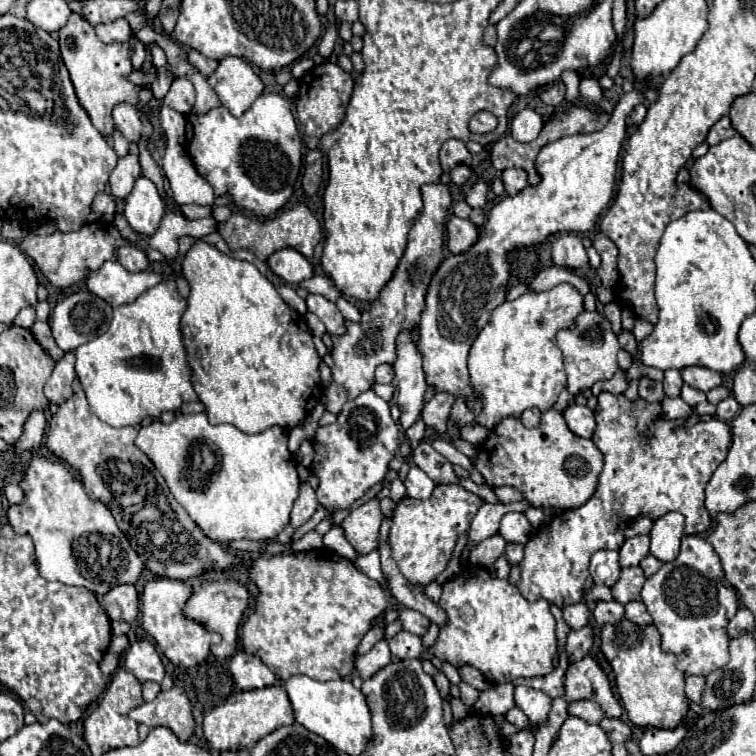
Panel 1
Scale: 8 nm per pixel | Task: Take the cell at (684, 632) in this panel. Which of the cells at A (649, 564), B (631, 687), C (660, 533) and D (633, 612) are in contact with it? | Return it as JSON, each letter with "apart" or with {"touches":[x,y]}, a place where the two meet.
{"A":{"touches":[657,571]},"B":{"touches":[669,651]},"C":{"touches":[678,551]},"D":{"touches":[647,610]}}

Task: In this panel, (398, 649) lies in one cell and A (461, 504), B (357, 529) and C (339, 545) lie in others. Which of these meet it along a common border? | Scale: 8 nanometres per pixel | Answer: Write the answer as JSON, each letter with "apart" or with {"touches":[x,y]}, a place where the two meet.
{"A":"apart","B":"apart","C":"apart"}

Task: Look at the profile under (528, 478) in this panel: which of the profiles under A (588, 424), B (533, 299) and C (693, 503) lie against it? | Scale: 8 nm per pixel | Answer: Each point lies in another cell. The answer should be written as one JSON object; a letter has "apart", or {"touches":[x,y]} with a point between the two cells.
{"A":{"touches":[571,430]},"B":{"touches":[502,420]},"C":{"touches":[597,479]}}

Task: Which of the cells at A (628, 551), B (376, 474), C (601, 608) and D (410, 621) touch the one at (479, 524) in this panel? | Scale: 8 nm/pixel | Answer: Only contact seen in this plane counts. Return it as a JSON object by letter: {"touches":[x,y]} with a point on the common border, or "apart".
{"A":"apart","B":"apart","C":"apart","D":"apart"}

